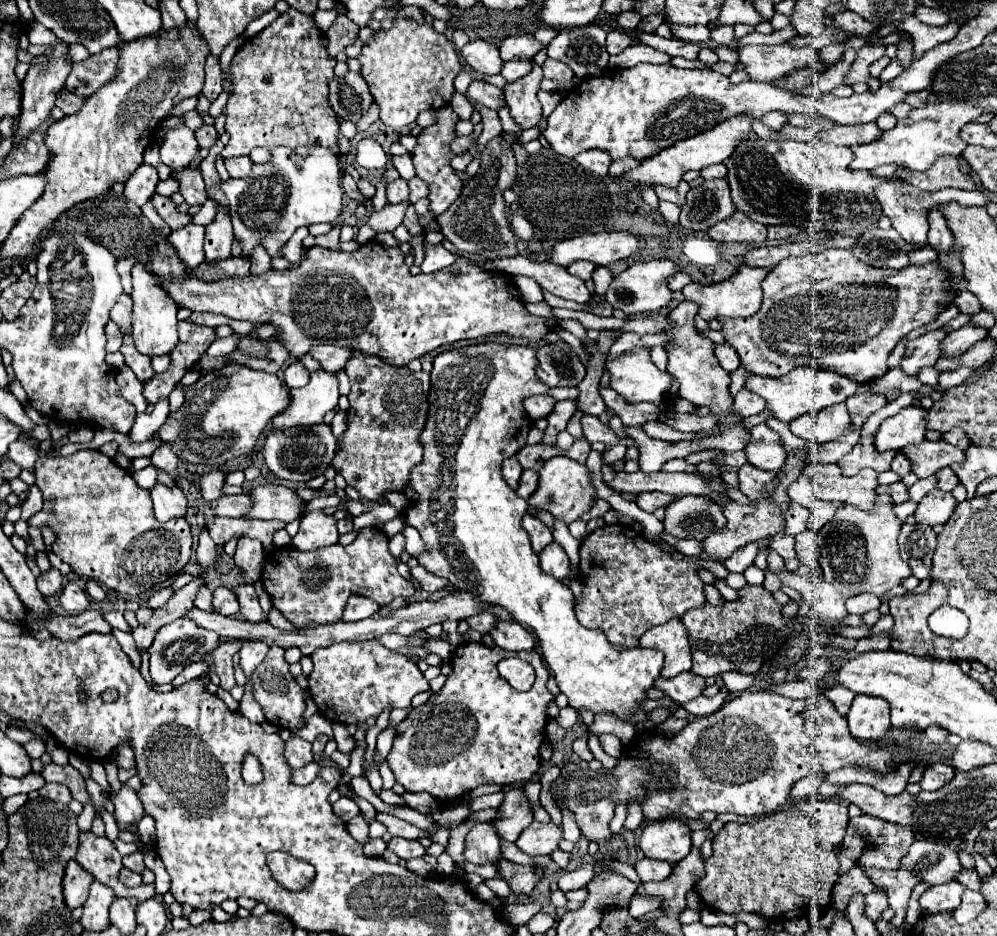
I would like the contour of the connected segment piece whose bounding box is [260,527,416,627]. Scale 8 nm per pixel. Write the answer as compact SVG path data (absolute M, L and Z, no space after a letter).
M364 527L346 547L334 545L328 549L316 549L316 553L274 549L266 557L260 579L272 599L272 605L280 609L294 627L316 627L340 621L344 605L352 595L368 597L378 605L388 605L398 595L414 595L416 585L400 577L396 567L398 563L388 551L386 533L380 527Z

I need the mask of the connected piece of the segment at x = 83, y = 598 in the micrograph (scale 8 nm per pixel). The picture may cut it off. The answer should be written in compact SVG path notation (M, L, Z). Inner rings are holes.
M70 581L62 587L58 595L58 603L66 613L82 613L90 605L90 597L84 593L84 589L78 583Z

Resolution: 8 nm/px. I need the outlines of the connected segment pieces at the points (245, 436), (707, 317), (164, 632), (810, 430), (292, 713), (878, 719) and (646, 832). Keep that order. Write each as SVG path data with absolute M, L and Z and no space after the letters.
M228 365L196 381L186 393L184 405L168 415L166 423L158 429L158 437L170 441L180 459L214 469L232 457L248 455L268 421L286 411L290 401L290 389L278 375L254 371L246 365Z
M744 267L736 277L730 277L728 281L716 283L716 285L700 285L700 283L690 283L682 289L686 301L694 301L698 305L698 317L704 321L712 321L718 317L750 317L760 309L760 283L768 275L766 269L756 269L756 267Z
M186 617L164 625L158 631L154 643L150 645L150 677L152 677L152 681L154 683L170 683L184 667L208 657L220 643L222 641L214 631L208 631Z
M830 405L820 413L806 413L790 423L790 431L812 443L826 443L838 439L850 427L850 415L846 405Z
M278 645L270 647L266 659L256 667L256 671L252 675L252 685L254 685L254 697L262 705L264 715L272 725L278 725L278 727L284 727L290 731L296 731L302 725L300 717L302 717L302 711L306 707L304 691L300 689L300 685L296 685L294 677L290 675L288 663L284 661L282 647L278 647Z
M856 695L848 711L850 733L856 739L878 741L890 727L890 705L880 697Z
M680 817L648 823L640 835L640 849L650 859L678 863L690 853L690 827Z

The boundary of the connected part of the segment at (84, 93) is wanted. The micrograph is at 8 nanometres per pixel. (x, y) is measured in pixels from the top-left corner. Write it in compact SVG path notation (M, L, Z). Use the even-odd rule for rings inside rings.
M108 47L102 53L90 55L84 61L74 61L72 71L66 79L66 89L88 99L108 81L112 81L116 73L116 63L120 57L120 47Z

